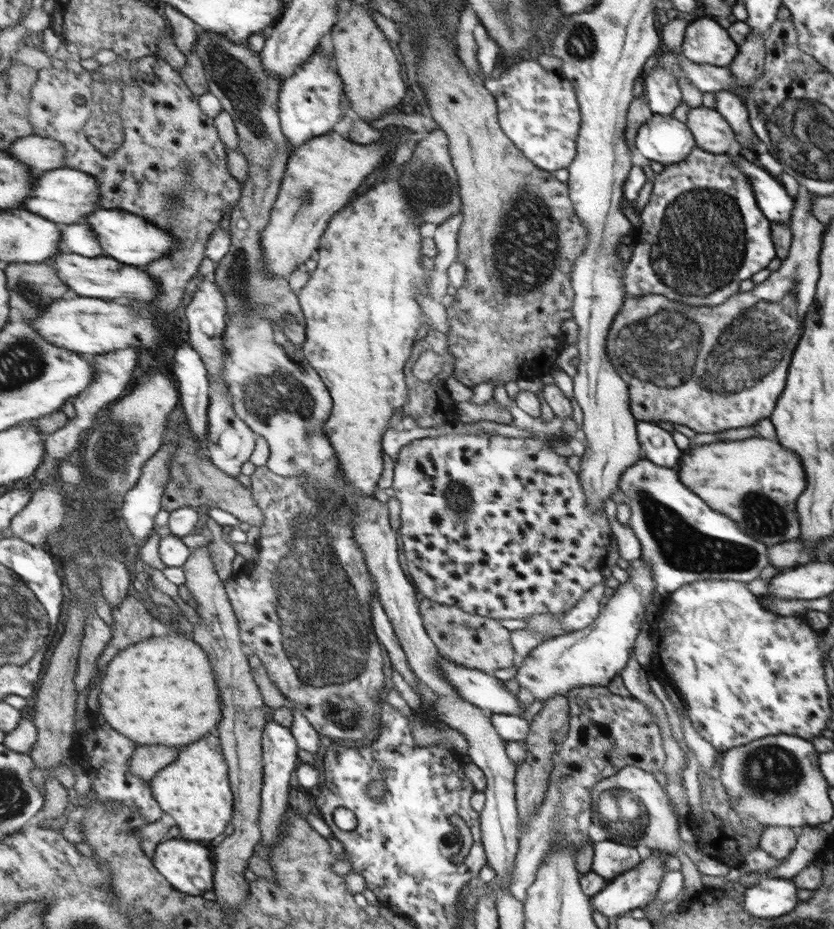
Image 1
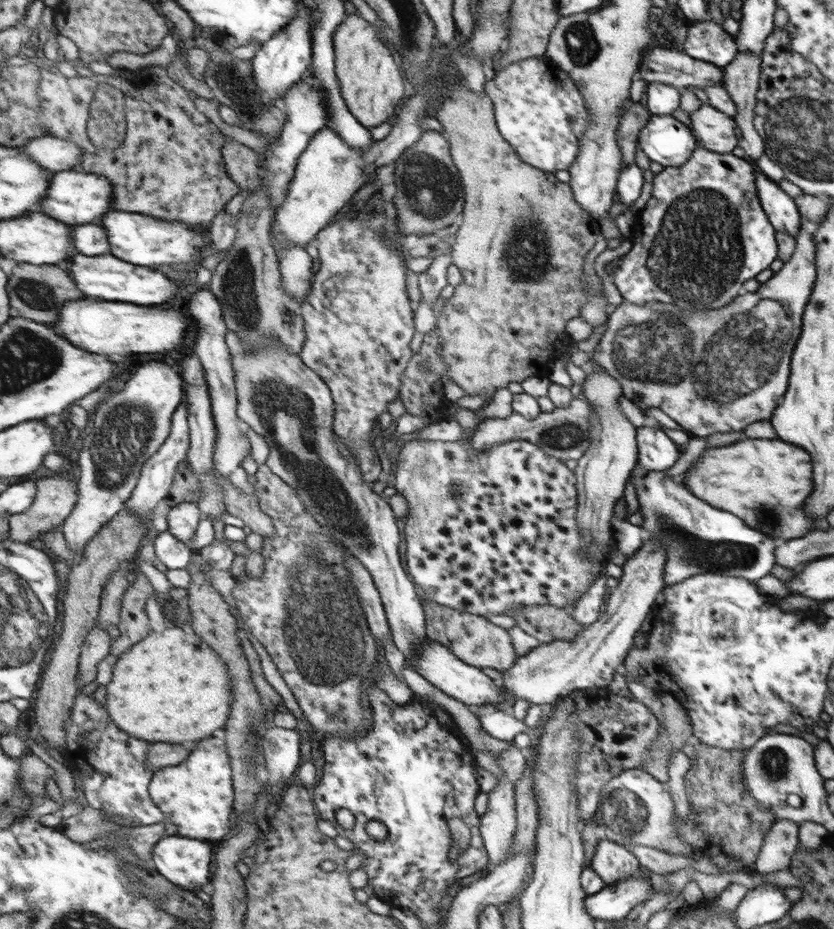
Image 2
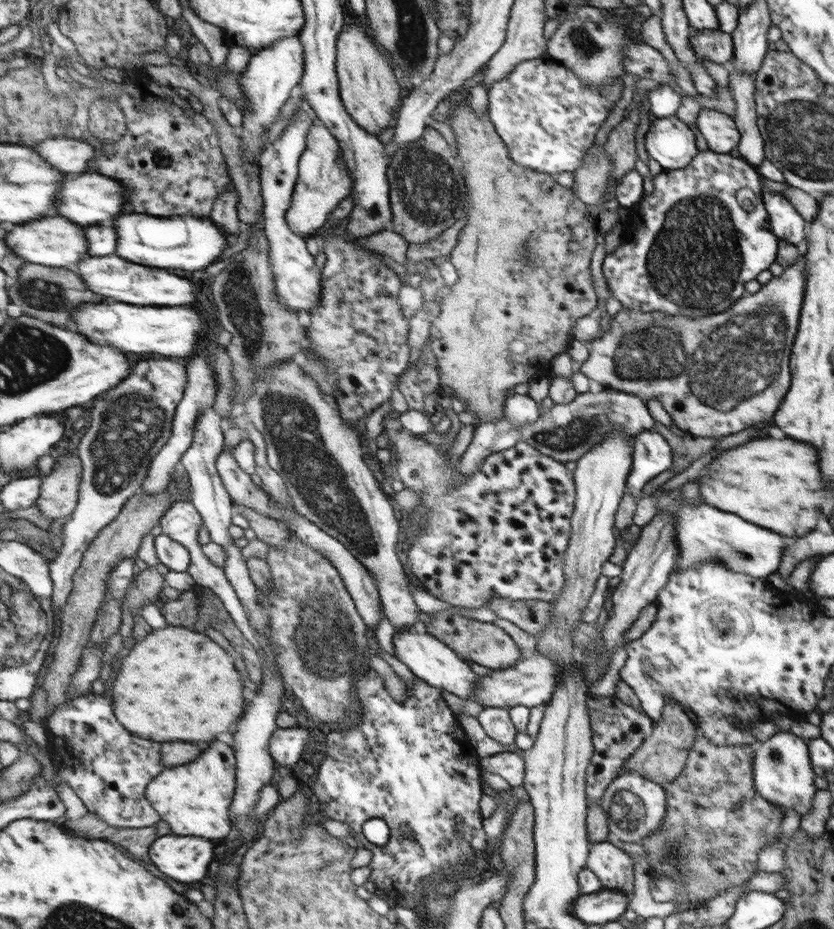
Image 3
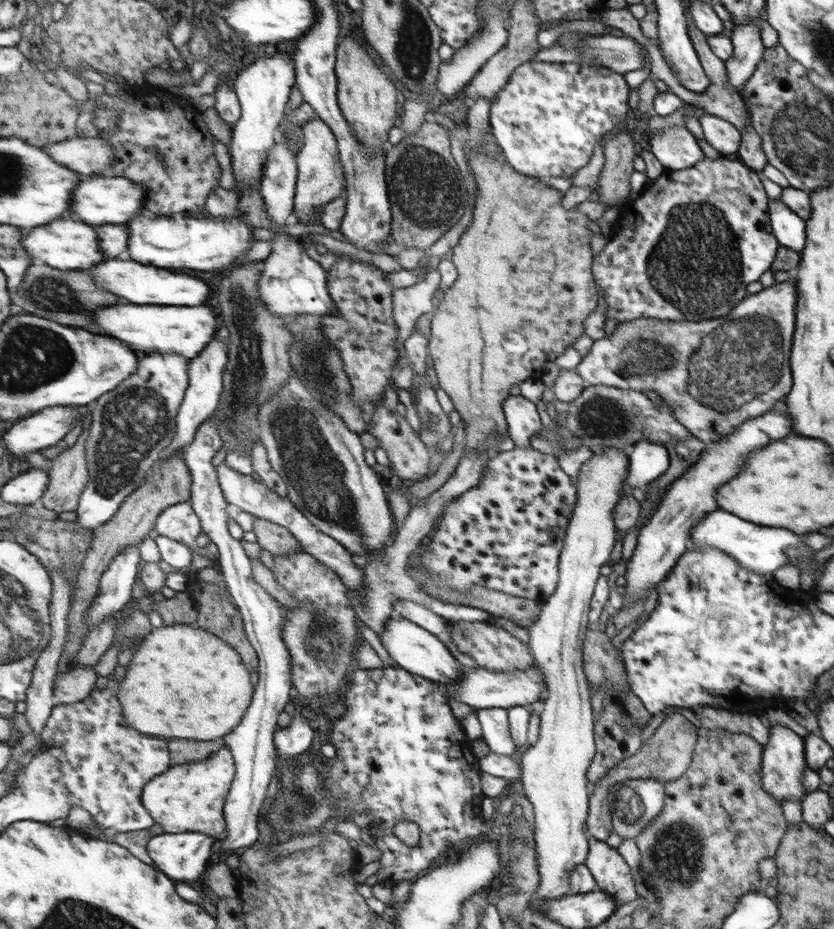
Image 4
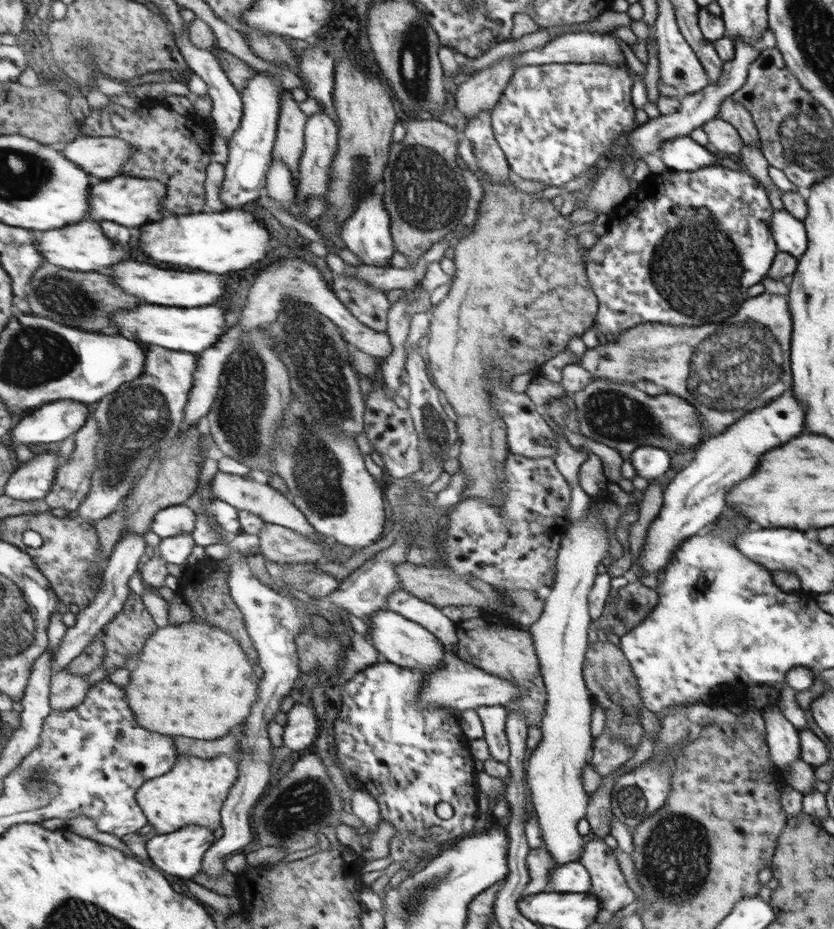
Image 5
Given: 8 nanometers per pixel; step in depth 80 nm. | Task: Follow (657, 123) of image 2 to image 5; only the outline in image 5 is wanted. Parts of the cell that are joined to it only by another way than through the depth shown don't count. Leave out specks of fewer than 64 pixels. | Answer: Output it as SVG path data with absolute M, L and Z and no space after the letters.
M677 136L665 140L658 154L666 166L674 171L692 172L717 164L716 157L706 149L706 146L698 144L690 136Z

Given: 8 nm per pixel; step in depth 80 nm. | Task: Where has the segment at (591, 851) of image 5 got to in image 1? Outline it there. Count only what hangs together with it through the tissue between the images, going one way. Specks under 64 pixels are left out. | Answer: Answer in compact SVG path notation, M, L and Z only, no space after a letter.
M616 839L596 842L593 844L592 850L594 853L591 870L607 882L641 864L640 854L636 848L624 846Z

